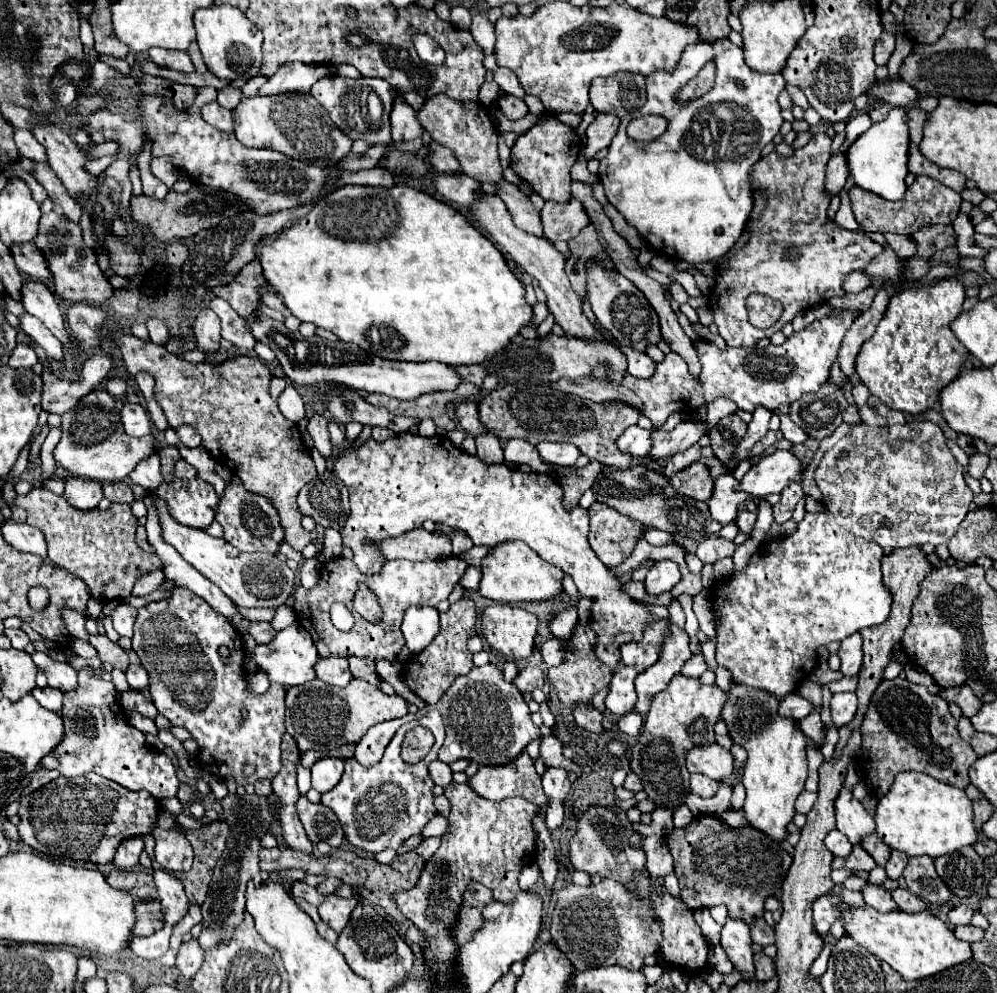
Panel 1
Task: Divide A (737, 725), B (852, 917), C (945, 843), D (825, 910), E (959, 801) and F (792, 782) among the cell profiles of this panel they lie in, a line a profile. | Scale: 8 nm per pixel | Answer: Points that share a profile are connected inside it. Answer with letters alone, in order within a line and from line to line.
A F
B
C E
D

